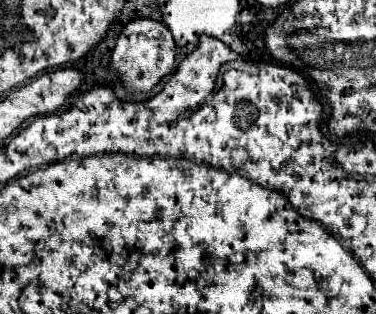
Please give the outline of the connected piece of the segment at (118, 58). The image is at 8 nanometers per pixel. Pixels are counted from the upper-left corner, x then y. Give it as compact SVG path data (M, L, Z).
M135 18L123 26L117 38L117 50L113 52L111 64L119 72L119 80L127 92L149 92L157 82L173 72L175 62L175 42L163 22L149 18Z

